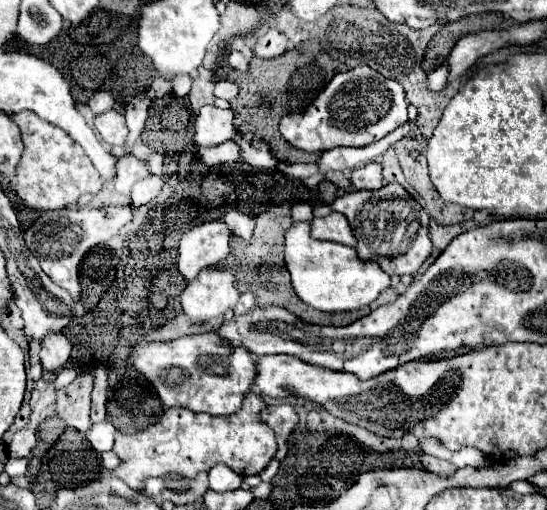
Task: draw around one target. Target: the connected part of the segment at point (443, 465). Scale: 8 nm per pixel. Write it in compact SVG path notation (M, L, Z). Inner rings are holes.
M426 453L420 455L420 463L424 465L424 469L428 469L432 473L438 473L438 475L444 475L444 477L452 475L456 471L456 467L452 463L446 463L446 461L442 461L438 457L432 457L432 455L426 455Z

